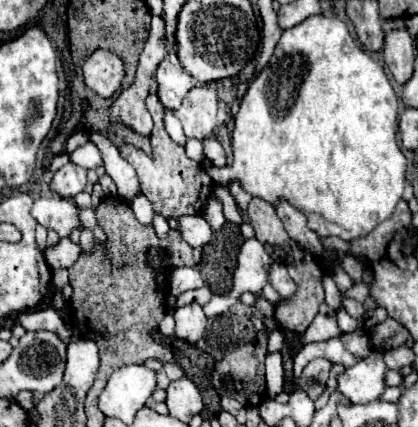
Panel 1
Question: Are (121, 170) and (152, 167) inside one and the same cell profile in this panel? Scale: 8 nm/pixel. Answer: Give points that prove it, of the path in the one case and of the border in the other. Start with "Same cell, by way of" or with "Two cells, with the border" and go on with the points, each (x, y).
Two cells, with the border (119, 147), (120, 154), (134, 167), (134, 170), (136, 171), (140, 183), (141, 193)

